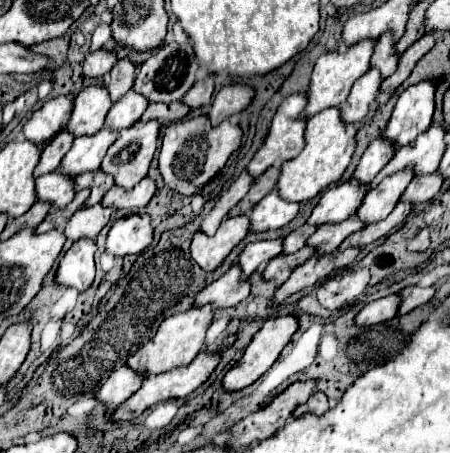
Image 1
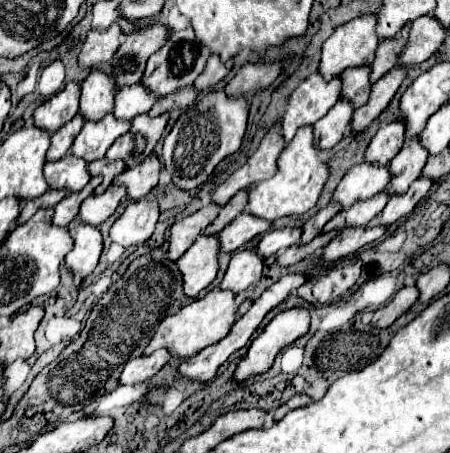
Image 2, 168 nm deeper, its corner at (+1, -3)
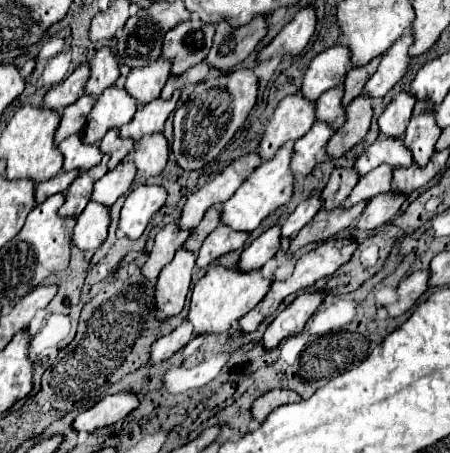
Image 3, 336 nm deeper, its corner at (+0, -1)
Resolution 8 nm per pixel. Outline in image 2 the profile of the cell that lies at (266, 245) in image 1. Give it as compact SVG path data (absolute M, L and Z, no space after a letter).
M285 227L285 229L269 231L269 233L265 233L261 237L261 241L257 245L257 255L267 259L273 253L281 253L283 249L299 243L299 237L301 237L301 229L295 229L295 227Z

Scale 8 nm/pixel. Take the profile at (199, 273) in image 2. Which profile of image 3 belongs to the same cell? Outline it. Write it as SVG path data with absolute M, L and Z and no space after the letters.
M178 249L174 259L160 271L154 285L154 319L164 321L182 311L194 273L194 261L194 253Z

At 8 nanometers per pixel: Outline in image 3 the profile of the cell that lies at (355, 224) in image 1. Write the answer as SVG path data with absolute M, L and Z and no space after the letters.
M386 165L376 167L374 171L370 171L370 175L364 175L356 183L356 187L352 189L352 193L344 201L344 207L352 207L358 201L372 199L372 197L376 197L380 193L388 193L392 189L390 181L392 181L392 167L386 167Z

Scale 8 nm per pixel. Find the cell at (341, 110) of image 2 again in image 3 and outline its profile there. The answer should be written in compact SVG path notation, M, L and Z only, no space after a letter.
M314 123L314 127L294 143L292 151L292 161L290 161L290 171L292 175L302 175L306 177L314 165L316 165L316 153L324 151L326 141L330 139L332 129L328 123Z

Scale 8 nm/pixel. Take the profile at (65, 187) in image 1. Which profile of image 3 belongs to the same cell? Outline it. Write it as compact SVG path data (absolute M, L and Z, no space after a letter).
M70 135L60 145L60 151L64 155L64 171L72 169L90 169L100 163L102 151L98 143L84 143L82 135Z

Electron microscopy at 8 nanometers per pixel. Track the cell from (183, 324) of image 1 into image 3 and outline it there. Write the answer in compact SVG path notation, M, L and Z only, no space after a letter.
M214 265L208 273L192 287L192 303L188 319L194 325L194 333L222 333L230 329L232 321L242 319L252 311L268 293L274 277L264 277L262 269L242 271L238 267Z

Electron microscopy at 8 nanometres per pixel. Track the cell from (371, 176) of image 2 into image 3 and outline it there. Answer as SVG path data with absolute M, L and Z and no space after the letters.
M378 137L356 161L356 169L360 175L366 175L374 167L388 163L392 167L408 167L412 163L410 151L406 151L406 143L402 143L402 137L390 139L390 137Z

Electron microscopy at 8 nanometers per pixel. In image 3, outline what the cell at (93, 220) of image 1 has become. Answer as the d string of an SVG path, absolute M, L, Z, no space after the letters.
M122 161L116 169L108 171L98 183L94 183L92 201L112 207L120 195L124 195L136 177L136 167L130 161Z

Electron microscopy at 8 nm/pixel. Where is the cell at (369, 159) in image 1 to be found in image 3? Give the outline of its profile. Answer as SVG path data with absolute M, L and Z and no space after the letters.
M402 91L398 95L392 97L392 101L386 105L386 109L382 111L382 115L378 117L378 125L380 125L380 133L388 135L388 137L398 137L406 131L408 121L412 117L412 109L414 109L416 97L412 97L410 93Z

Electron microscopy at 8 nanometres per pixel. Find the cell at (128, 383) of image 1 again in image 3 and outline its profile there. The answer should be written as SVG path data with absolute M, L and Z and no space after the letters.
M184 319L180 327L176 327L170 335L160 337L152 345L152 349L150 349L150 363L160 363L160 361L172 357L178 349L182 349L190 341L190 337L192 337L192 327Z

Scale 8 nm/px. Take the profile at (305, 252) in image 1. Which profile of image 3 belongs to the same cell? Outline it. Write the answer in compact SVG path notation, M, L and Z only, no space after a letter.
M356 203L354 207L346 209L346 207L336 207L334 211L326 211L320 209L314 219L310 223L306 223L306 227L302 227L302 231L292 239L290 251L296 251L308 243L316 243L316 241L326 241L334 235L338 235L340 231L348 229L358 215L364 211L366 203Z

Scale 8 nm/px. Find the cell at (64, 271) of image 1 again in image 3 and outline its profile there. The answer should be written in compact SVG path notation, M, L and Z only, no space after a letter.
M90 201L86 205L86 211L82 211L76 217L72 241L82 251L94 253L102 245L102 241L106 239L108 227L110 227L110 209L96 203L96 201Z

